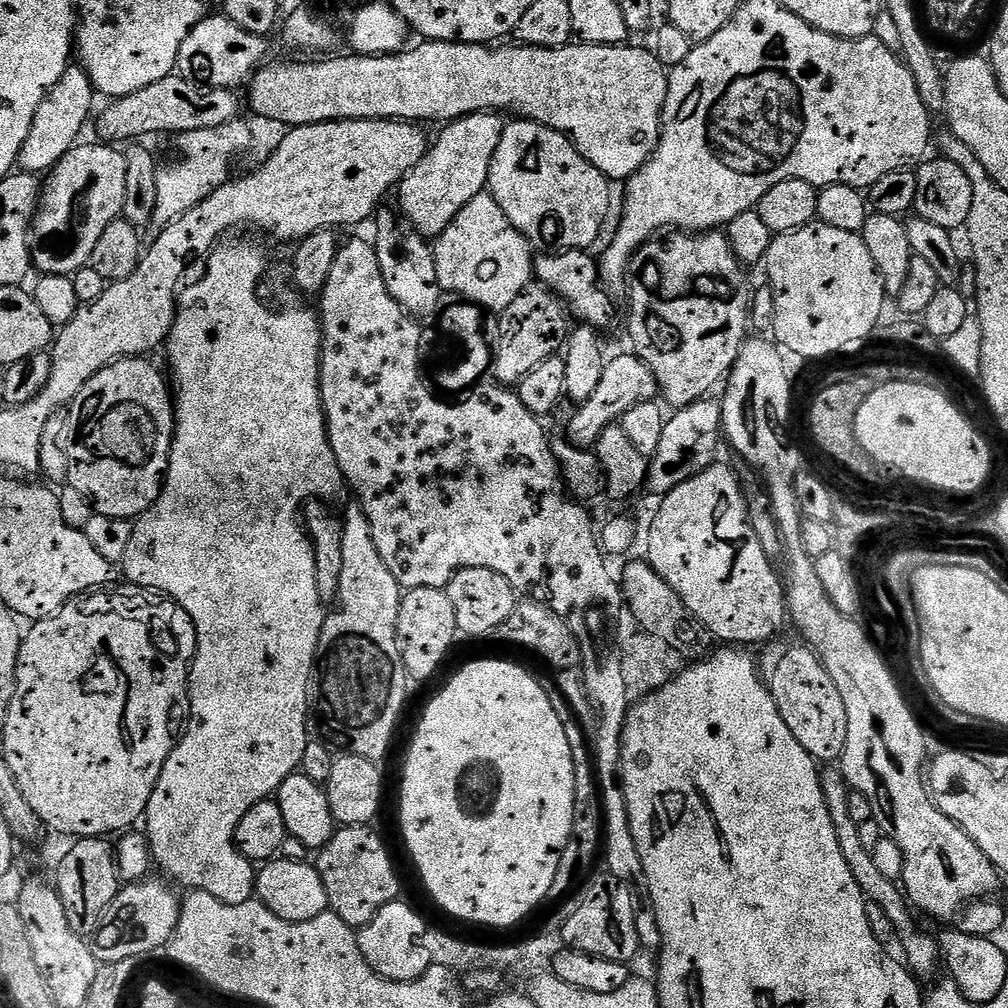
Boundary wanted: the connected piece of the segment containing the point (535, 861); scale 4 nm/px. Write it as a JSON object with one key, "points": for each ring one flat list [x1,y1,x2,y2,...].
{"points":[[472,660,465,668,458,669,452,681,425,706,420,725,412,736,408,757,404,760,404,777,400,780,400,832,420,871,420,880,425,890,436,899,437,906,460,920,485,924,488,928,512,928,519,920,526,919,540,903,543,905,547,901,550,886,554,886,558,862,572,837,575,809,576,779,574,758,570,758,570,742,539,679,535,675,532,677,522,665,511,664,508,660]]}

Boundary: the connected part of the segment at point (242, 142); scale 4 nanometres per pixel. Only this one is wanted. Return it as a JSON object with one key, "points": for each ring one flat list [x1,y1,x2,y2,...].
{"points":[[237,118,208,130,190,130,175,137,180,157,158,171,158,202,151,222,153,229,165,228,170,222,186,214,194,206,204,203,214,190,225,187,230,179,228,167,252,144,252,128]]}

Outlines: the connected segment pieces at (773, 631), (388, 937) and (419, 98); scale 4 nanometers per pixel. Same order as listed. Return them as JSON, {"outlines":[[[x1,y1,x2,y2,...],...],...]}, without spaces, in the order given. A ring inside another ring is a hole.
{"outlines":[[[713,462,706,470,702,470,694,478,682,482,674,490,670,490,667,496,659,501,660,509,656,512,656,517,652,520,652,525,648,528,648,555,646,560,652,568,663,578,670,587,678,594,684,606,692,613,693,618,712,633,717,641,723,642,728,646,752,646,748,644,764,644,767,640,772,640,780,632,784,620,786,624,786,589,782,583,778,572,772,569,773,561,762,550,762,542,754,534,754,530,748,521,748,507,744,501,744,492,740,489,740,482,735,471,731,472,726,465,721,462]],[[397,900,380,909,370,923,359,929,356,941,367,964,376,973,391,981,410,982,421,977,432,964,430,953,422,940,427,929,427,922,410,905]],[[430,40,420,42,417,48,408,46,388,56,333,55,317,59,320,60,317,64,268,62,248,81,246,104,252,107,254,115,265,116,276,124,288,124,284,126,289,129,333,122,451,122,475,112,504,114,509,108,517,117,563,132,609,181,627,182,652,157,660,141,660,119,664,113,669,74,669,69,658,62,655,51,648,49,647,52,628,44,573,42,561,48,539,48,519,42,508,43,489,46]]]}

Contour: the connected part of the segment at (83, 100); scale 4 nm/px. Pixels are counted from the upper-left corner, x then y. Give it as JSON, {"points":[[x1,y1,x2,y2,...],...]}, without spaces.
{"points":[[69,63,62,78,49,90,46,98,42,98,42,106,34,114,34,122,30,122,30,134,26,134,26,142,22,142,19,167,25,172,47,174,58,161,81,143,84,127,89,127,93,115,92,103,98,100,98,93,93,88,86,70,79,63]]}

